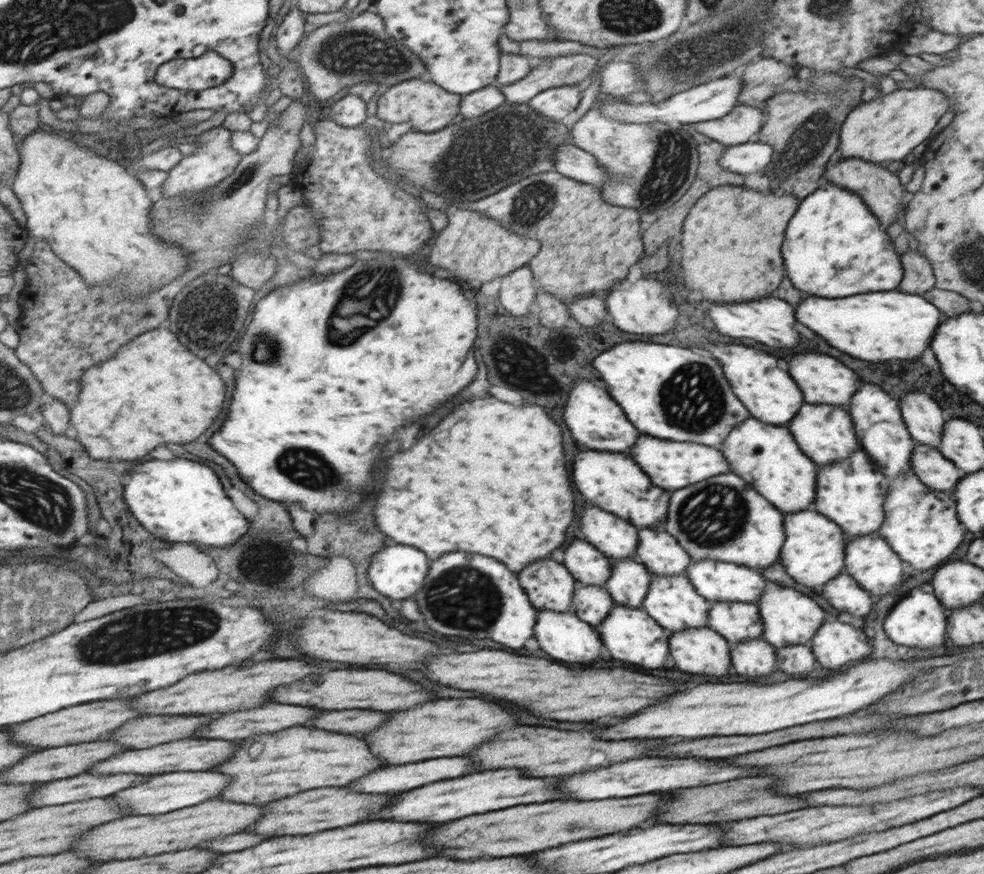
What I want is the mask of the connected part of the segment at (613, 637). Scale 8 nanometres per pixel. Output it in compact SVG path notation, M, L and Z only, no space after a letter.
M616 605L610 613L601 625L595 628L601 634L611 656L642 668L664 668L666 664L670 664L670 638L673 631L656 622L644 609Z

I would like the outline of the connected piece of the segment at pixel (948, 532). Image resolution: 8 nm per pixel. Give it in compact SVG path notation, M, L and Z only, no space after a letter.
M912 472L904 473L889 480L885 510L887 520L878 530L900 558L918 570L932 570L940 562L950 560L950 556L964 542L964 528L958 522L957 502L948 493L930 489Z

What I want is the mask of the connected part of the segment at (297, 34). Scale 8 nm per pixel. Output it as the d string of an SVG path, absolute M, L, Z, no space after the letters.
M292 10L283 24L280 24L276 31L277 44L282 58L289 57L306 36L306 13L300 10Z

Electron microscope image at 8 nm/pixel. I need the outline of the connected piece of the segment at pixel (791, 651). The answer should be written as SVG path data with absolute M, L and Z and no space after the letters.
M795 644L778 649L779 667L788 676L806 677L816 668L816 657L810 645Z

